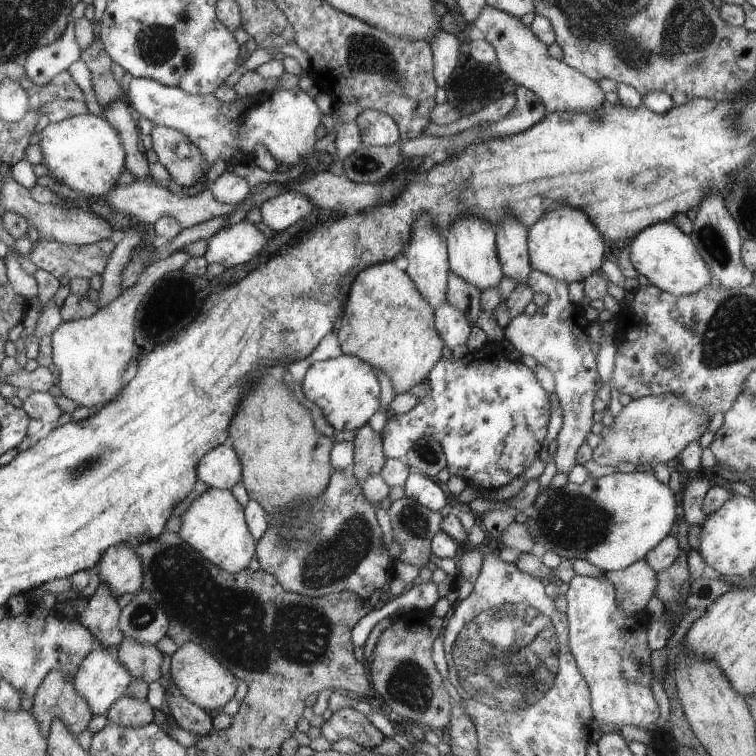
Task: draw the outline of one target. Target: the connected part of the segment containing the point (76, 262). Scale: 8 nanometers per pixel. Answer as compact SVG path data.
M40 238L27 258L57 279L66 276L70 280L75 277L90 280L94 275L103 274L115 244L113 239L103 239L88 245L62 245Z

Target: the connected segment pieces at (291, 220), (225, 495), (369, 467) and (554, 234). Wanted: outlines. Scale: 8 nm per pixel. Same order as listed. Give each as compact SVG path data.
M285 191L262 202L259 208L264 224L280 233L288 226L295 226L296 222L312 214L318 207L302 193Z
M209 488L194 500L182 516L182 527L178 534L208 561L231 574L246 569L256 554L254 536L247 525L246 512L242 512L242 506L236 502L230 489Z
M368 424L359 429L353 441L353 468L356 478L365 480L372 474L378 474L385 466L383 439Z
M560 206L546 212L529 227L528 235L527 248L531 267L569 284L588 279L604 260L606 242L589 214L582 209Z

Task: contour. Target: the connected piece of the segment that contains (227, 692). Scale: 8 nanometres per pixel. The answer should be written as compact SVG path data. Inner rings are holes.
M184 642L171 657L170 680L178 685L180 690L202 709L219 710L220 713L222 706L234 698L234 692L238 688L238 677L230 668L225 667L215 654L209 653L200 643Z

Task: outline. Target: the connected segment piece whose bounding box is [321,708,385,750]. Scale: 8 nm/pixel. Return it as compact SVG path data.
M342 708L322 724L322 737L333 744L343 738L350 738L368 750L375 749L384 736L364 716L353 708Z

